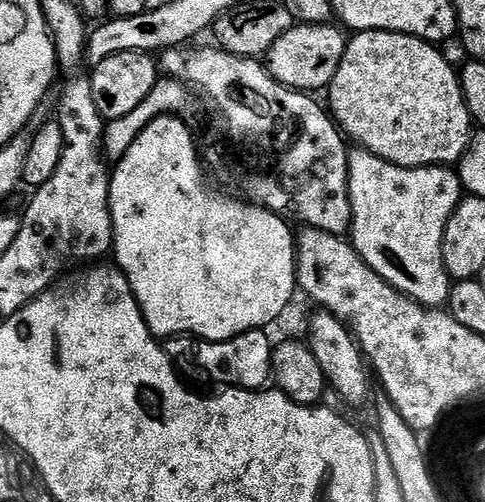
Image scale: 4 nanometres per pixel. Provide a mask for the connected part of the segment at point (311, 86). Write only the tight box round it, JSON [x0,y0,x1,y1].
[268,23,347,94]

